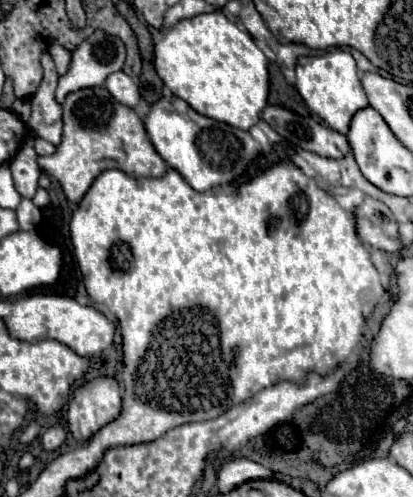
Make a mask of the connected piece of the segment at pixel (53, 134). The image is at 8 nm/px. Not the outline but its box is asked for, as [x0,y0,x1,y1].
[26,52,62,146]

